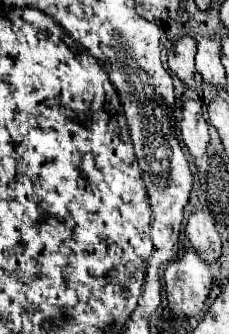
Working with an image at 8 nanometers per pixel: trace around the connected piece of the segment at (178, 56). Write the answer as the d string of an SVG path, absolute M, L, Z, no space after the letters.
M185 34L181 40L177 40L173 44L173 48L169 50L169 70L187 86L187 88L195 88L199 90L203 80L195 70L195 40L189 38L189 34Z

